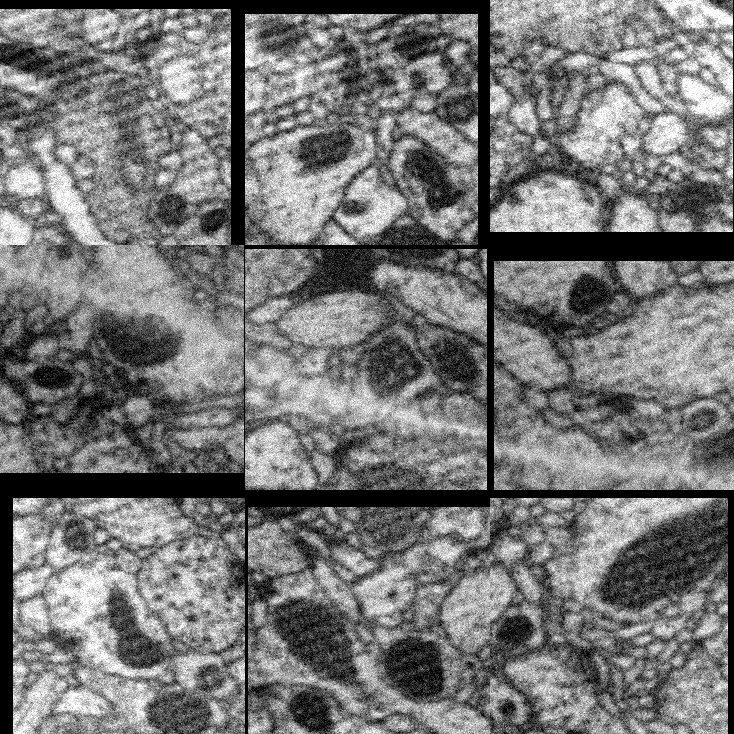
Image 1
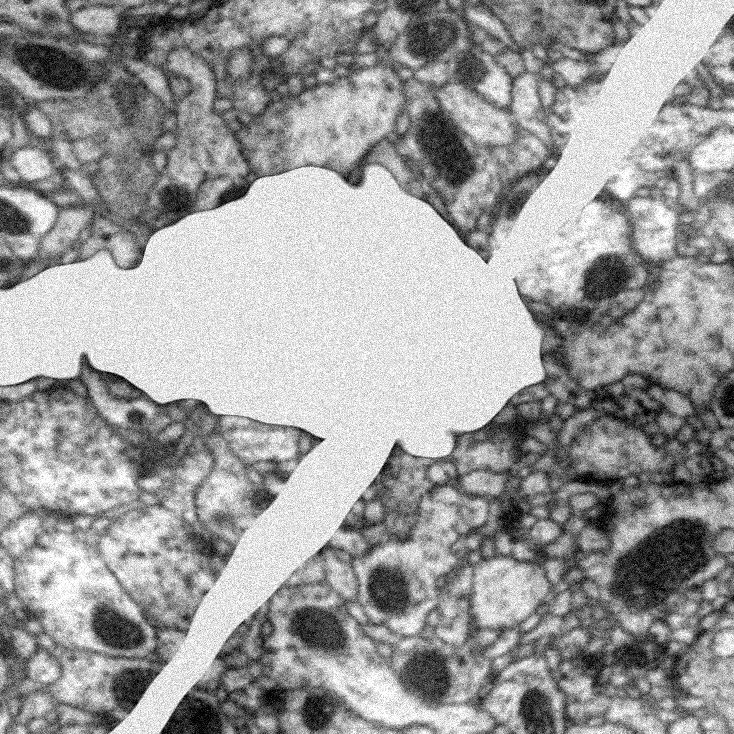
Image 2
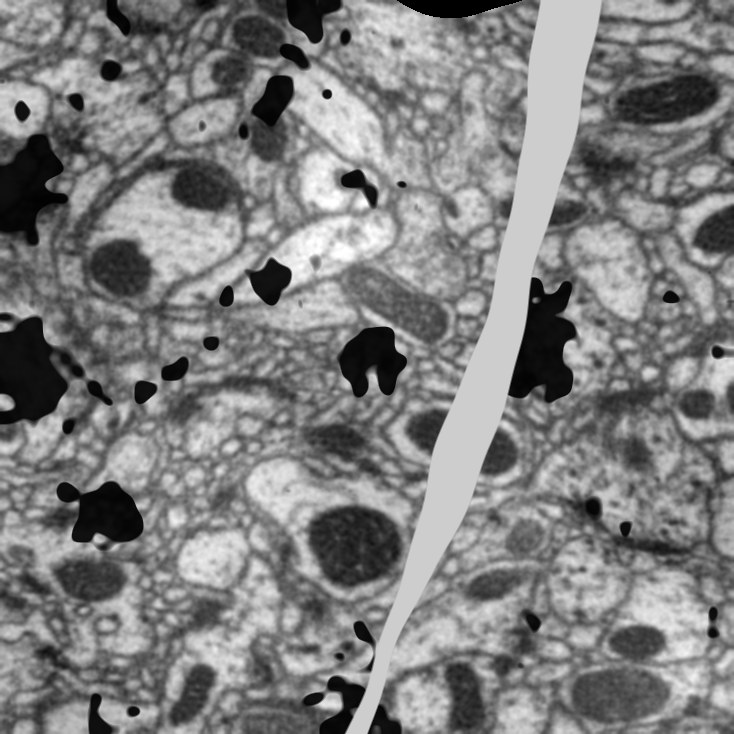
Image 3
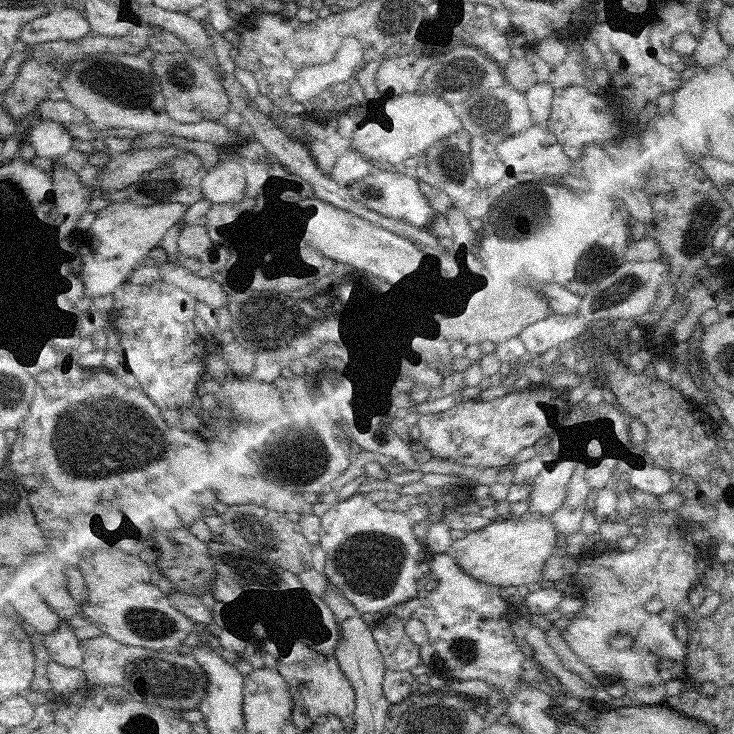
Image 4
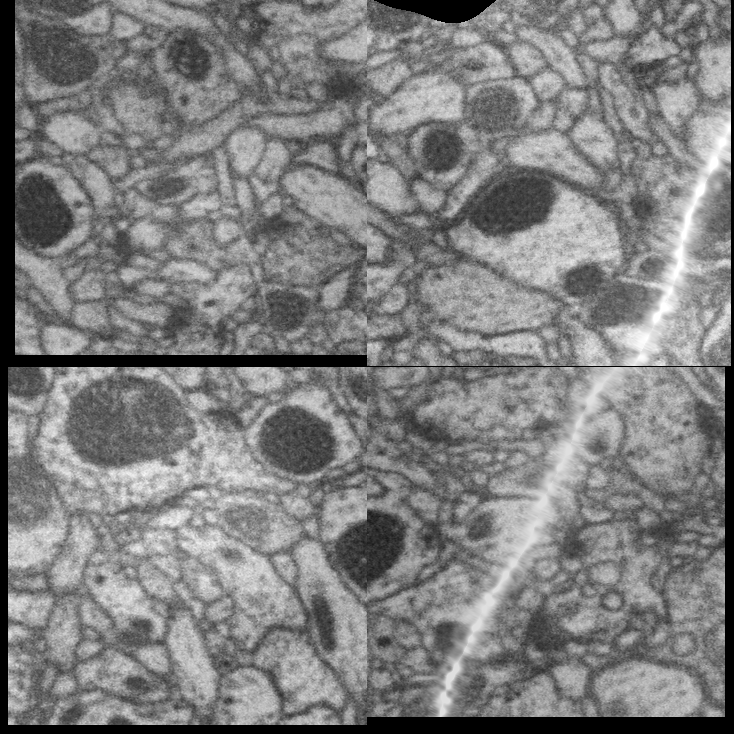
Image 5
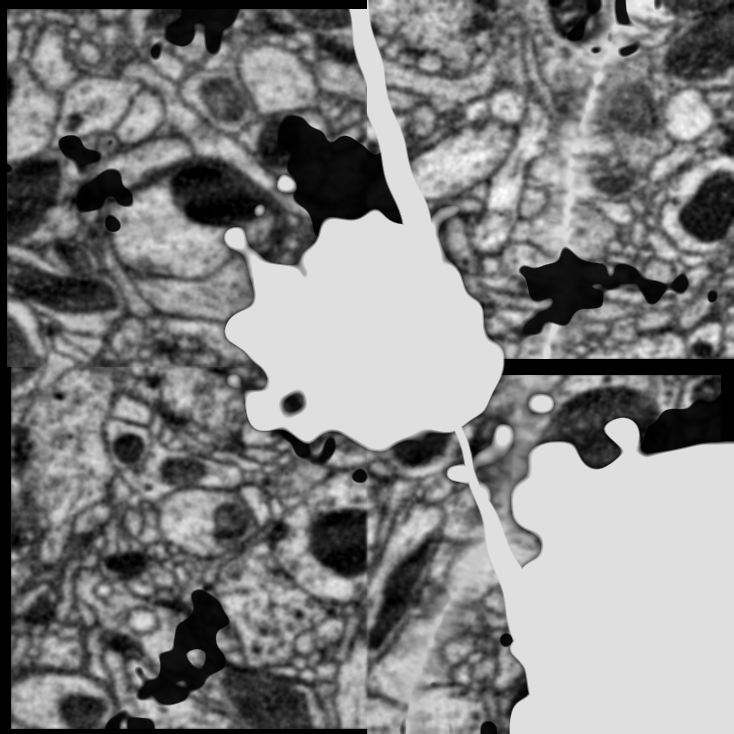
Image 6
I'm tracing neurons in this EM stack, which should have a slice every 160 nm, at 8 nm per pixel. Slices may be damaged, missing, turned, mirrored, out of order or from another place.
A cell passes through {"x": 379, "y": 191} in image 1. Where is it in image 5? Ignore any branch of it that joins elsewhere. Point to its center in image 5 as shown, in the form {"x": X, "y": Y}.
{"x": 381, "y": 185}

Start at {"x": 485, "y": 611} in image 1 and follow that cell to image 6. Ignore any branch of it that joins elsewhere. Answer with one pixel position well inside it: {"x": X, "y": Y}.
{"x": 208, "y": 524}

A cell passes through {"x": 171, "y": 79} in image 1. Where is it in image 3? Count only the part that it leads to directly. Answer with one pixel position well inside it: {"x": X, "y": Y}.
{"x": 474, "y": 156}

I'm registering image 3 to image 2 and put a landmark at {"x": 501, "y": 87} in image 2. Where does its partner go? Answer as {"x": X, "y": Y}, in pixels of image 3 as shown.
{"x": 206, "y": 86}

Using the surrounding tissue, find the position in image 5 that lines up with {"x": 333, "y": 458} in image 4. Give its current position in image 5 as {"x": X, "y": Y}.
{"x": 333, "y": 445}

